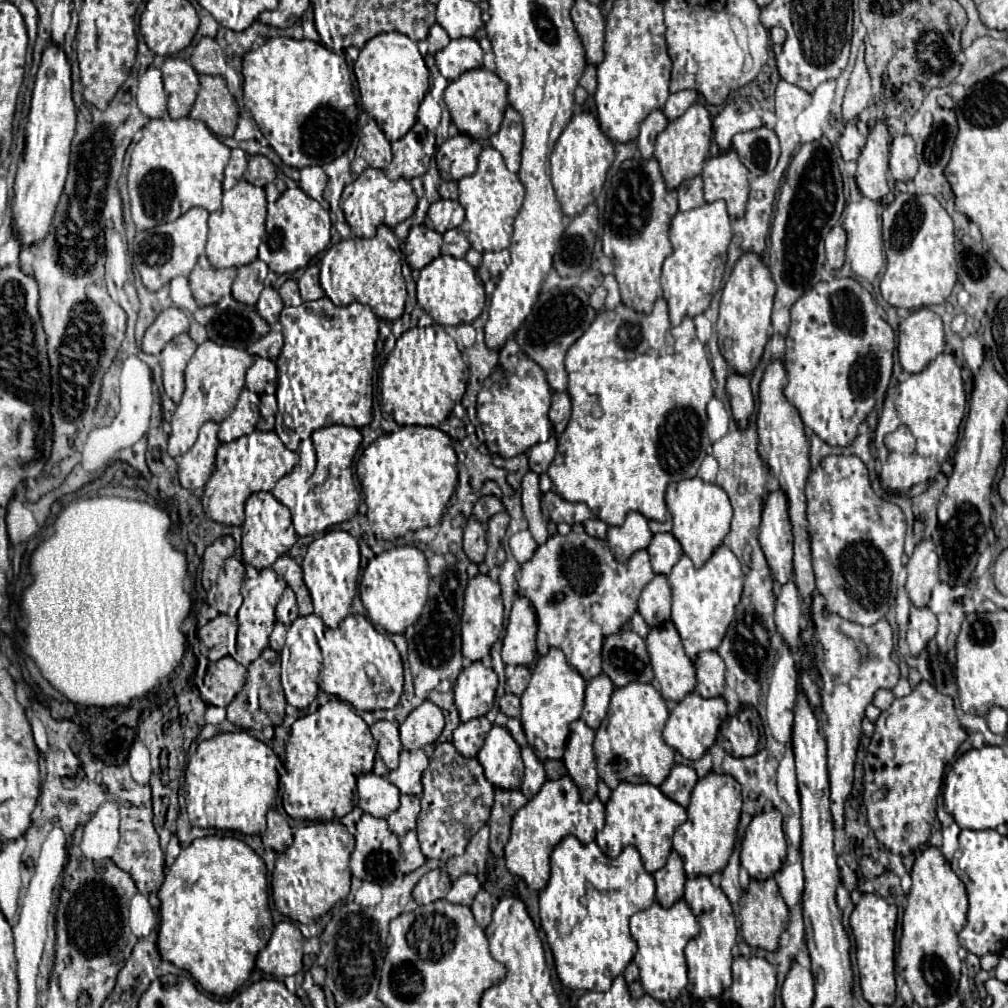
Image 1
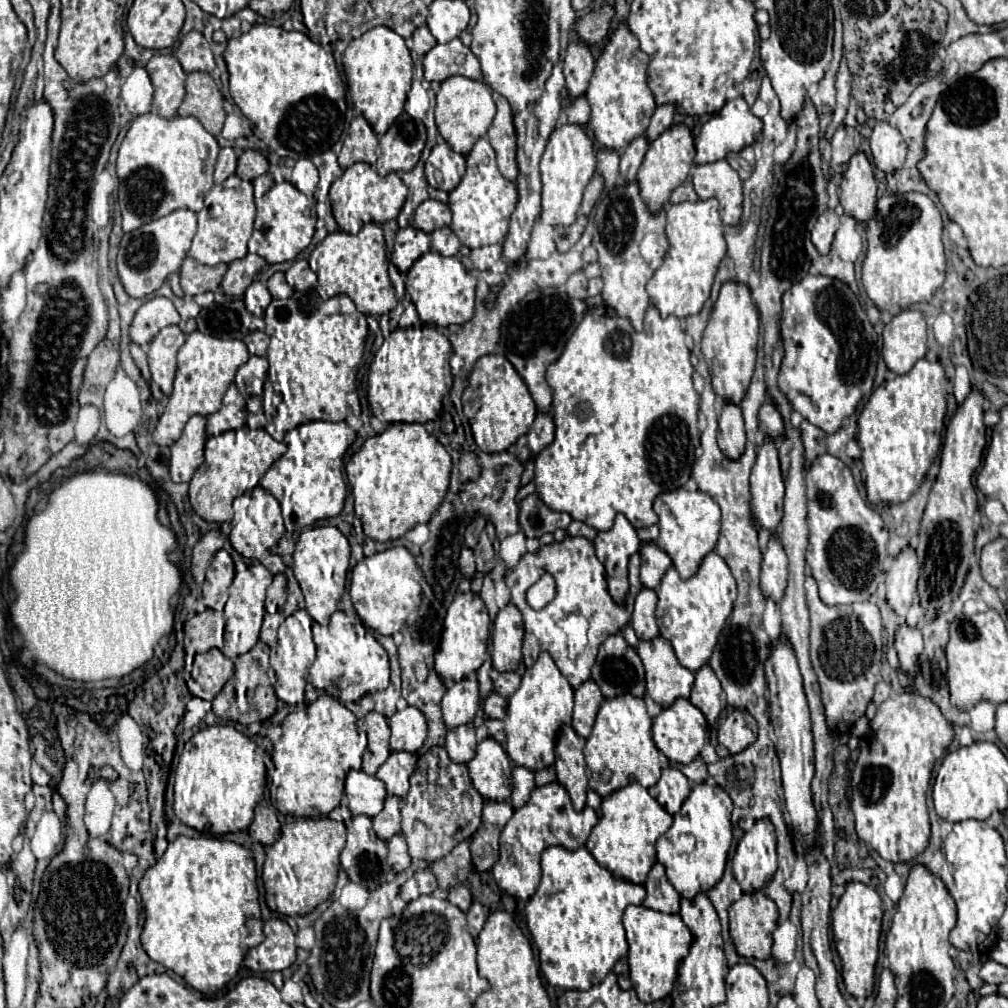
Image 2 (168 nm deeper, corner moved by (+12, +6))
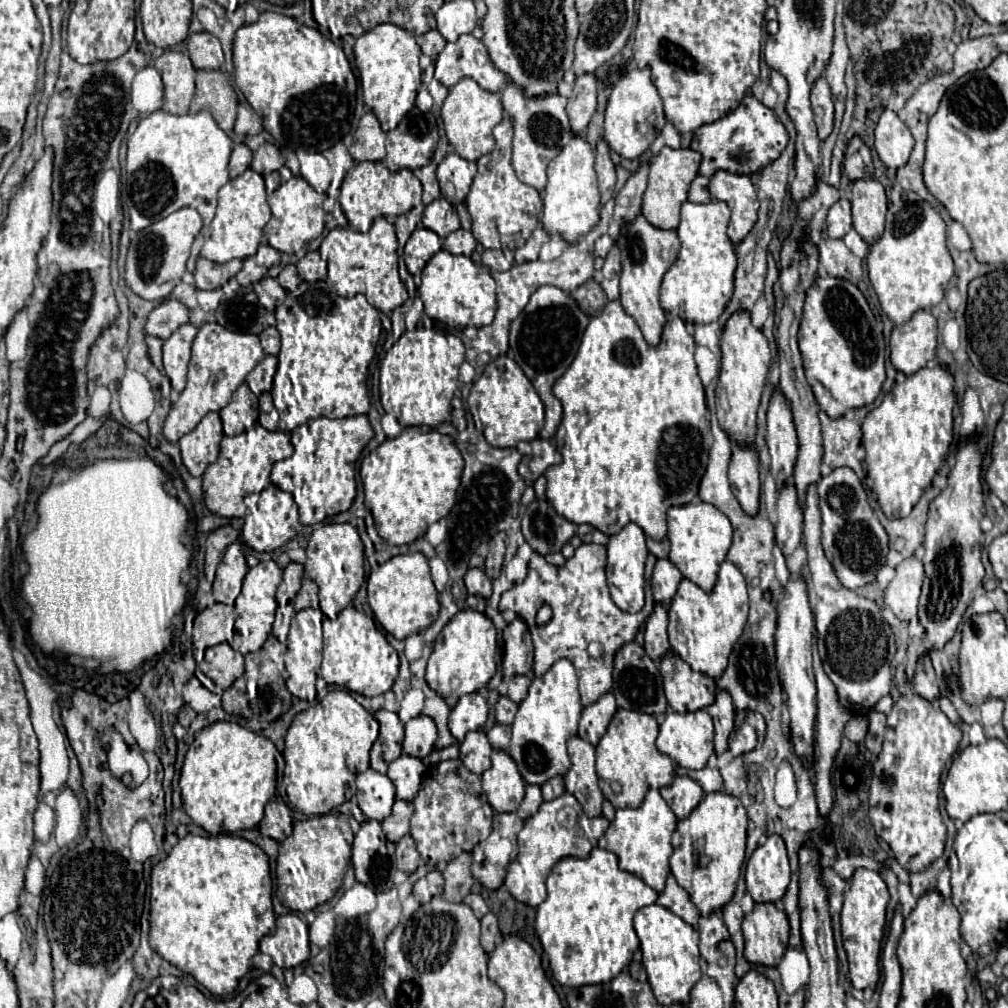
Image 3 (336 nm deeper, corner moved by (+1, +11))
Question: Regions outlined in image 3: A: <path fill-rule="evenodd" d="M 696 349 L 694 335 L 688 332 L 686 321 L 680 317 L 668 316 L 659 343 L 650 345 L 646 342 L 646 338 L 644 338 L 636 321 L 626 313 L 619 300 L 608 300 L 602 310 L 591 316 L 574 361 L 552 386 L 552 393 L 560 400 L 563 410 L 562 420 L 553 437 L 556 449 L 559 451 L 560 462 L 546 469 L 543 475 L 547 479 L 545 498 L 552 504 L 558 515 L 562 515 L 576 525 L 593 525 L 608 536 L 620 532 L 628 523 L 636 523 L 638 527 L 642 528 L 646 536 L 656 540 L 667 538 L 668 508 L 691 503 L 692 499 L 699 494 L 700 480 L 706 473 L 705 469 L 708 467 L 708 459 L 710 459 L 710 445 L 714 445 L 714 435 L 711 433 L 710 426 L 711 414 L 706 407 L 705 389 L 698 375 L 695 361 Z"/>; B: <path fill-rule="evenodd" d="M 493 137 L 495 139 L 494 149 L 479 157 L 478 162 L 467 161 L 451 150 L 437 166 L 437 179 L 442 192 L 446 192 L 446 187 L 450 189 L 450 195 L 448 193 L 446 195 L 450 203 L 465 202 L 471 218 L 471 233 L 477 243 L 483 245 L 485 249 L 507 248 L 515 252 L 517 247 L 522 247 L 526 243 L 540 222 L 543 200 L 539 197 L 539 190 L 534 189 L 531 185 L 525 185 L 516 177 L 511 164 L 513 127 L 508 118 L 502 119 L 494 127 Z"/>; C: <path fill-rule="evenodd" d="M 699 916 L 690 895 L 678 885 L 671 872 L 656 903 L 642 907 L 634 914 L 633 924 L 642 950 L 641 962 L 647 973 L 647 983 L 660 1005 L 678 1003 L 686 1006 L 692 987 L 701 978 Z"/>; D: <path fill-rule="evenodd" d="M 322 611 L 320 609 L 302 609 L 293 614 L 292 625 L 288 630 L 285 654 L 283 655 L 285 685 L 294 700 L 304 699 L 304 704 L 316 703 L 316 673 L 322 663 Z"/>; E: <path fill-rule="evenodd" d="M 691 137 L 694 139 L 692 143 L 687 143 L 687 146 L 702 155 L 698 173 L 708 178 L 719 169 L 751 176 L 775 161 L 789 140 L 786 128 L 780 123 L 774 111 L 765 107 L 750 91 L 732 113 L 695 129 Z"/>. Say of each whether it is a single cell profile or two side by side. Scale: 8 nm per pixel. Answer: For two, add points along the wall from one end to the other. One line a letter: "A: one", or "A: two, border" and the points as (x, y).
A: one
B: two, border (477, 162), (476, 172), (471, 180), (464, 199), (465, 201)
C: two, border (655, 904), (669, 908), (696, 928)
D: one
E: one

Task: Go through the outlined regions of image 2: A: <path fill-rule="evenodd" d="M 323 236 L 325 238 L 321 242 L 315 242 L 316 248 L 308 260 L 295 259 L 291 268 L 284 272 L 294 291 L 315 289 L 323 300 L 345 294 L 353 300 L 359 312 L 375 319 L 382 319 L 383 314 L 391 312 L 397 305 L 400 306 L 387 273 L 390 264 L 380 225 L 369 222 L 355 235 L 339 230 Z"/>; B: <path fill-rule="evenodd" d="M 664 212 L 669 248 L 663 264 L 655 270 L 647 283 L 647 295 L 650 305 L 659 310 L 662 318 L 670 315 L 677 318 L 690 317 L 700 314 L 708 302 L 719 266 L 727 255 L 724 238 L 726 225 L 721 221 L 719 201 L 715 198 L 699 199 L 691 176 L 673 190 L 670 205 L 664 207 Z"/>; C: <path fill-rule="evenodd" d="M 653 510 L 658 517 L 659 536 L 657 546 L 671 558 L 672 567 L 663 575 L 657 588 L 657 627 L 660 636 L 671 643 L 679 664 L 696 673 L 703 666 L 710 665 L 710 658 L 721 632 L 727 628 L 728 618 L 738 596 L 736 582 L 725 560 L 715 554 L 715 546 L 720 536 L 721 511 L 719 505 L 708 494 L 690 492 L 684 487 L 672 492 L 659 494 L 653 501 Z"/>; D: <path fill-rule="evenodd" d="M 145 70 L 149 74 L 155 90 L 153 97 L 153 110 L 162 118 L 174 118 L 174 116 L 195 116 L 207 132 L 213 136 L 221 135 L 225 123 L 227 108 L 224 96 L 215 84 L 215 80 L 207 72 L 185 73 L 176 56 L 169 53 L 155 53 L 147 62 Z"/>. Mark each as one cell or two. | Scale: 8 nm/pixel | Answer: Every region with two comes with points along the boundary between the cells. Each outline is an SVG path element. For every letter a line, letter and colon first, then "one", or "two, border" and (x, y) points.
A: two, border (308, 260), (308, 267), (317, 278), (313, 286), (314, 288)
B: two, border (698, 199), (694, 201), (678, 201), (670, 204)
C: two, border (713, 551), (700, 562), (694, 574), (686, 579), (683, 579), (672, 567)
D: two, border (187, 73), (184, 82), (185, 93), (177, 109), (178, 114)

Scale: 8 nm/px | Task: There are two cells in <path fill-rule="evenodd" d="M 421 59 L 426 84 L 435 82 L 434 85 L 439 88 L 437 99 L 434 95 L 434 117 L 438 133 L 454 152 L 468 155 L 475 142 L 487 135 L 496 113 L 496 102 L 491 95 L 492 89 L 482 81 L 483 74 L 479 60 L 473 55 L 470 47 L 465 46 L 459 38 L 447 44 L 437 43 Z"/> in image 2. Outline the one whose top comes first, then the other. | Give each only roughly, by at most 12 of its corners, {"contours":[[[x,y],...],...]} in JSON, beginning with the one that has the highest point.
{"contours":[[[459,38],[421,59],[427,85],[451,76],[477,81],[479,60]],[[451,76],[437,84],[438,133],[468,155],[495,117],[492,89]]]}

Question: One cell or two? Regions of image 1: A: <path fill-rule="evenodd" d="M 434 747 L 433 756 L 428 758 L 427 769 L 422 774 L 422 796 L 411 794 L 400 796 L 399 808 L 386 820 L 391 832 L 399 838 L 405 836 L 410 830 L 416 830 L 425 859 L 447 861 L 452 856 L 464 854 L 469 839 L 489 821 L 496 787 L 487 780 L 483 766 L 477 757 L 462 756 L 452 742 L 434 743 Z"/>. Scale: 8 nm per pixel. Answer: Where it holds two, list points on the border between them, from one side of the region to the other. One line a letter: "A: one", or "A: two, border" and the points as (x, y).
A: two, border (420, 796), (420, 809), (415, 822), (416, 829)

